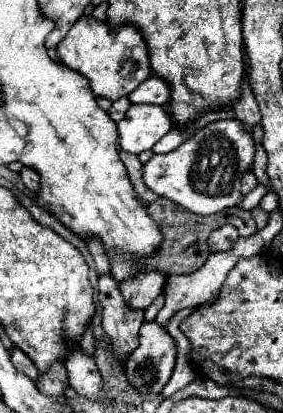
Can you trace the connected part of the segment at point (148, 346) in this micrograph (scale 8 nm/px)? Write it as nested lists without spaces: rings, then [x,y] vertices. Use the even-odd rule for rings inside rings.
[[[152,321],[152,323],[144,323],[144,327],[140,327],[140,347],[128,357],[128,363],[124,365],[124,373],[126,373],[128,383],[142,397],[154,397],[168,383],[168,379],[174,371],[174,361],[176,361],[176,343],[174,343],[174,339],[168,335],[168,331],[164,327],[160,327],[158,323]]]

